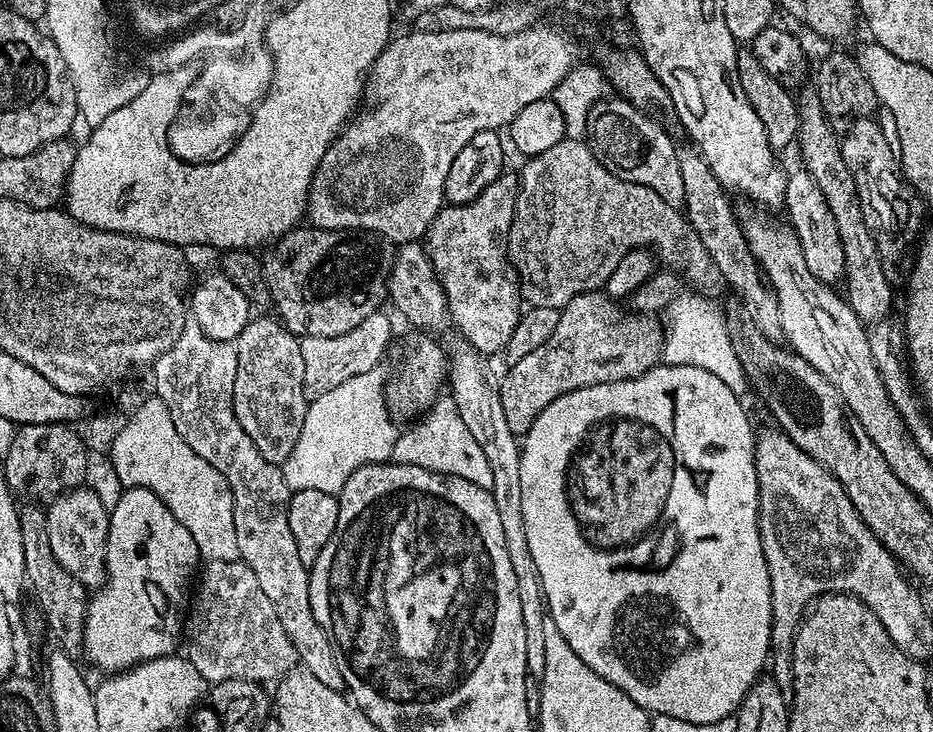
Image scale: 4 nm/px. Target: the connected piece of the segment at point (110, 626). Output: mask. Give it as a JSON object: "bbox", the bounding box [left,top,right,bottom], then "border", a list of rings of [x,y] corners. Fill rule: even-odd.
{"bbox":[83,488,202,674],"border":[[[124,488],[113,503],[108,518],[108,541],[106,542],[106,575],[101,588],[95,589],[88,601],[86,626],[84,627],[83,659],[88,659],[104,674],[127,672],[147,660],[157,660],[173,655],[176,643],[181,643],[186,628],[186,613],[190,607],[190,593],[194,577],[202,557],[190,530],[174,518],[166,502],[150,489]]]}

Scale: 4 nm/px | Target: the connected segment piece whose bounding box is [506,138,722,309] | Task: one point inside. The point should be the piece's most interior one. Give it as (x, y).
(574, 221)

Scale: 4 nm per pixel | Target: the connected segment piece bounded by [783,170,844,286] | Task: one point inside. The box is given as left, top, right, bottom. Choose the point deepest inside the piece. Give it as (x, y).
(809, 216)

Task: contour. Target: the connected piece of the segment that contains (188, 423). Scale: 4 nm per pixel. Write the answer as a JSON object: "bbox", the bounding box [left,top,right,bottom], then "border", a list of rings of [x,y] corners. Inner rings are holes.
{"bbox":[150,322,344,690],"border":[[[194,322],[185,323],[180,336],[161,356],[156,363],[151,365],[150,373],[156,379],[155,395],[160,396],[166,404],[173,419],[174,427],[178,434],[186,440],[186,445],[198,458],[206,458],[218,474],[226,478],[226,482],[232,491],[234,498],[234,534],[238,534],[238,550],[240,559],[250,570],[254,570],[254,578],[258,578],[258,586],[262,586],[266,598],[274,602],[278,610],[278,618],[282,622],[282,628],[292,639],[296,647],[296,655],[299,663],[322,686],[330,686],[337,690],[344,688],[344,679],[338,670],[338,662],[330,642],[326,638],[326,630],[318,626],[318,618],[314,618],[314,610],[310,610],[310,582],[308,574],[310,569],[302,566],[298,559],[298,546],[294,542],[294,533],[290,531],[290,518],[288,517],[288,503],[293,491],[286,486],[286,478],[281,465],[274,462],[266,462],[262,454],[258,454],[258,446],[242,430],[238,418],[234,414],[232,395],[234,394],[234,374],[238,370],[238,354],[236,346],[230,340],[215,340],[205,334]]]}

